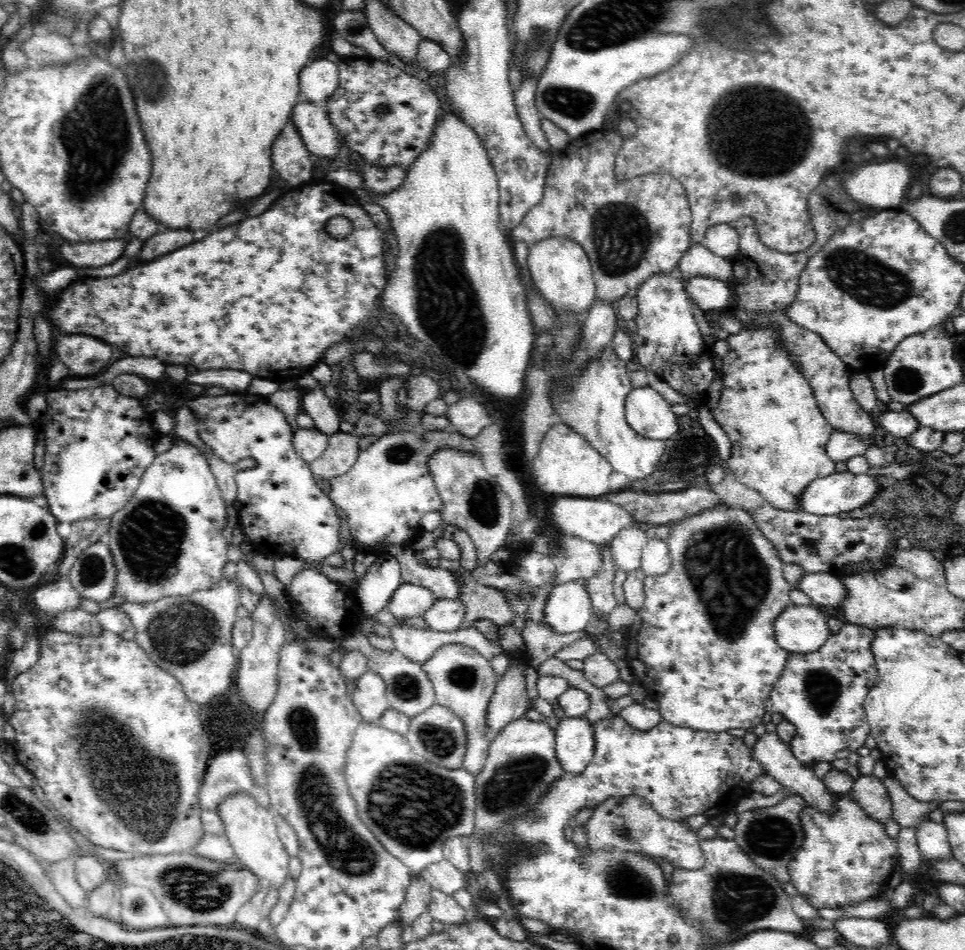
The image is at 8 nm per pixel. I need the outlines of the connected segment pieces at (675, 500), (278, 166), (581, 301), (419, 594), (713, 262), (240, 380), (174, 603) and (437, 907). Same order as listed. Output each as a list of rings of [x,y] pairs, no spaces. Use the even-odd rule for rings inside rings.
[[[694,485],[679,491],[664,491],[663,493],[630,492],[630,490],[630,488],[620,490],[620,494],[618,492],[608,492],[599,498],[624,507],[633,516],[634,524],[644,522],[644,524],[655,527],[660,524],[671,525],[690,515],[698,514],[702,510],[708,510],[708,508],[725,504],[724,501],[720,500],[720,496],[716,495],[712,489],[708,489],[704,485]]]
[[[292,120],[282,128],[280,136],[272,144],[274,170],[286,181],[288,188],[311,183],[313,164],[310,151]]]
[[[550,237],[529,248],[531,279],[554,311],[588,313],[596,302],[597,286],[589,256],[579,243],[564,237]]]
[[[403,582],[395,590],[386,610],[398,619],[423,616],[435,600],[430,589]]]
[[[701,243],[694,244],[684,253],[679,267],[684,280],[694,276],[708,276],[730,283],[733,277],[733,261],[714,254]]]
[[[234,369],[199,370],[197,373],[188,374],[187,384],[200,384],[200,386],[222,386],[229,394],[246,391],[254,375]]]
[[[241,559],[236,562],[236,566],[234,581],[222,579],[208,590],[198,590],[190,596],[158,598],[156,602],[146,602],[146,604],[124,601],[117,606],[131,618],[131,624],[136,628],[133,639],[147,652],[148,657],[180,682],[189,701],[198,702],[204,706],[214,696],[226,694],[235,680],[239,656],[234,655],[232,628],[237,620],[236,610],[240,606],[240,588],[244,586],[258,595],[264,593],[264,584],[256,569],[252,569],[246,561]]]
[[[434,887],[431,888],[431,901],[428,911],[434,920],[442,922],[446,927],[458,926],[472,915],[471,912],[458,905],[452,895]]]

